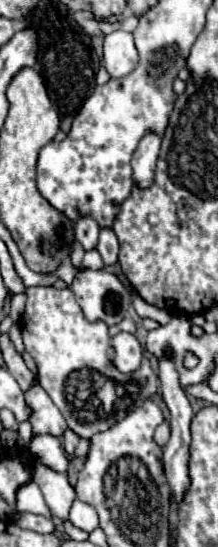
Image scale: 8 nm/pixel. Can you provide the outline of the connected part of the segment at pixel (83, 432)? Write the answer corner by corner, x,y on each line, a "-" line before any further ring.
34,286
26,290
26,310
20,318
20,328
22,328
22,338
26,352
36,360
38,364
38,382
46,390
46,394
52,398
52,402
58,406
58,410
64,414
68,428
72,428
80,438
90,438
96,432
108,430
114,422
118,422
124,414
114,414
108,412
108,416
98,416
94,406
90,402
80,402
76,406
66,398
64,384
68,376
74,370
90,368
106,378
110,378
110,360
106,356
106,350
110,346
110,336
108,336
108,326
104,322
86,322
74,294
70,288
64,290
54,290
50,286

